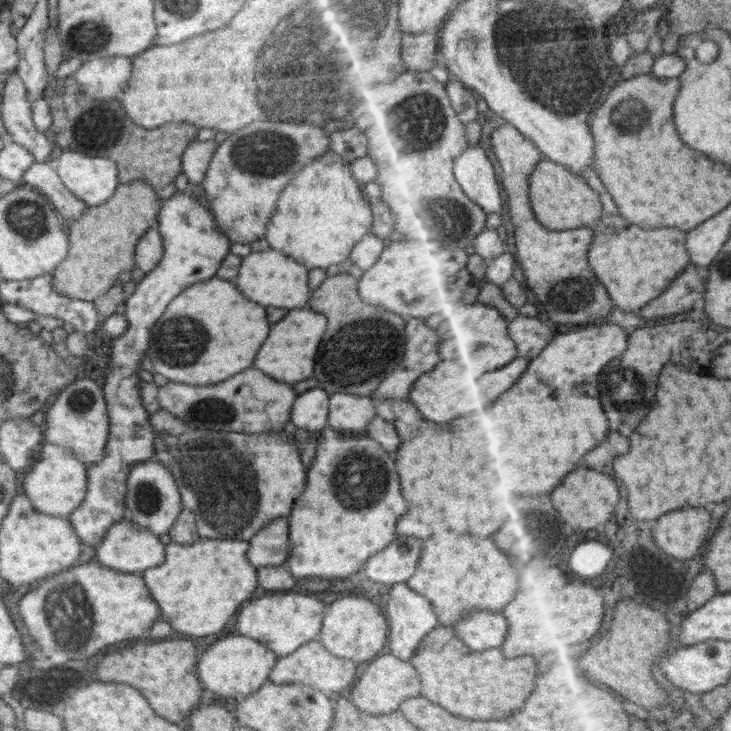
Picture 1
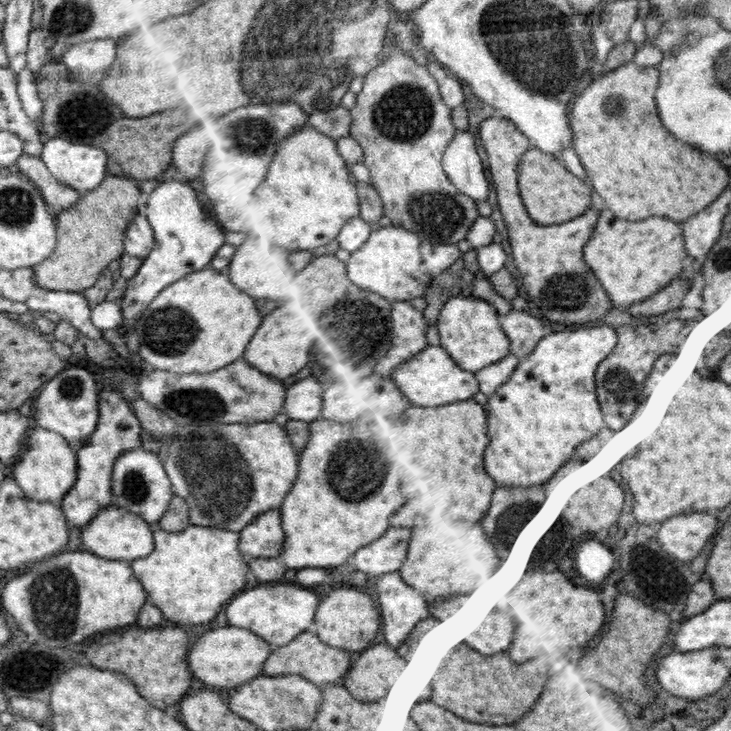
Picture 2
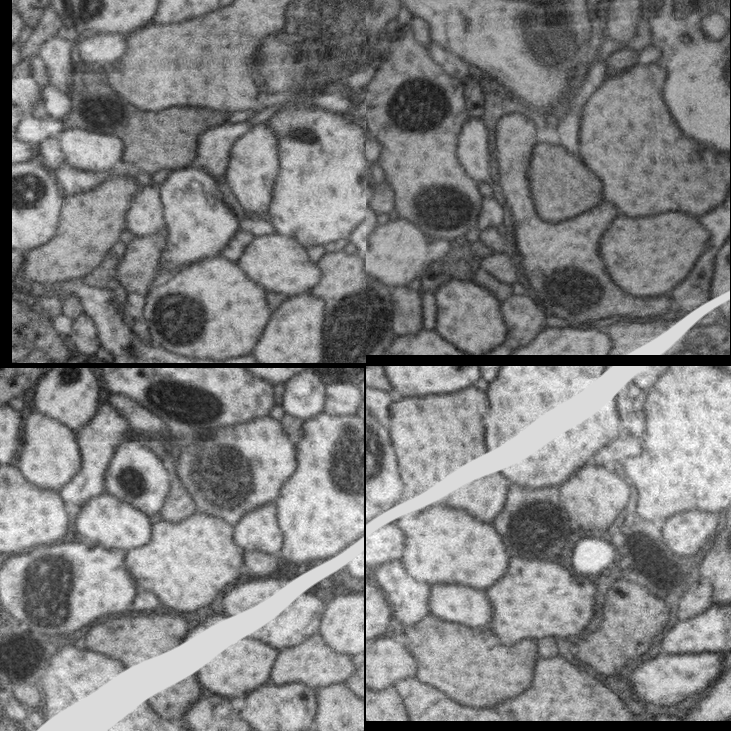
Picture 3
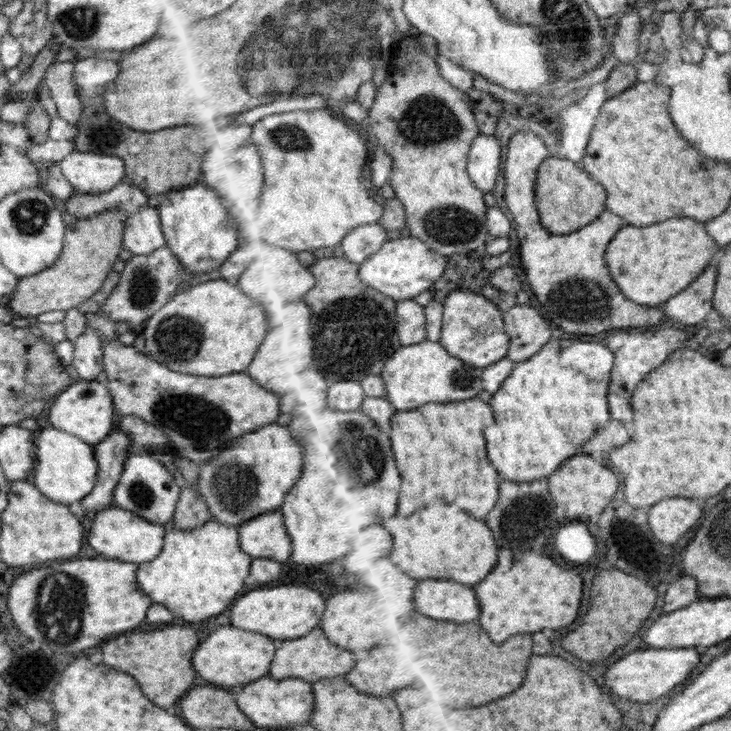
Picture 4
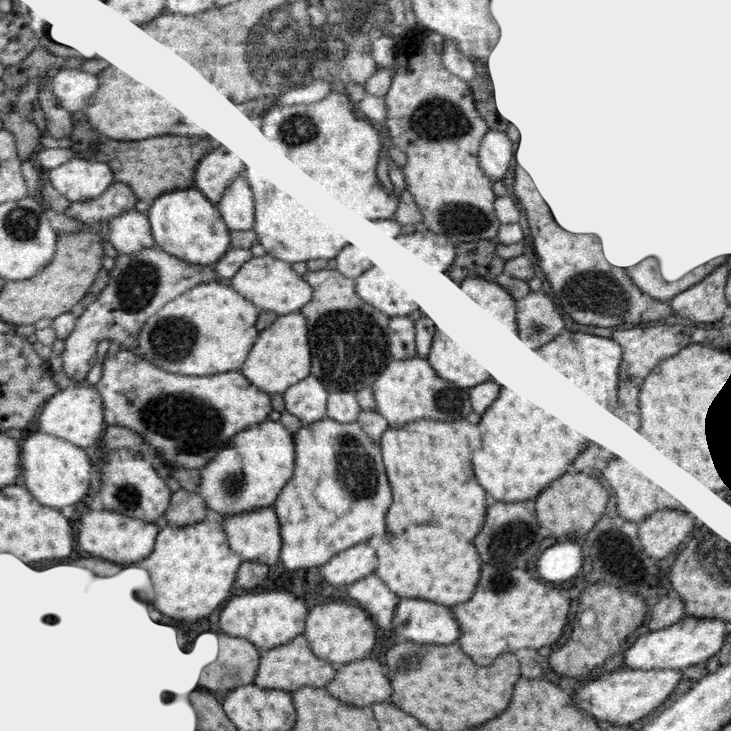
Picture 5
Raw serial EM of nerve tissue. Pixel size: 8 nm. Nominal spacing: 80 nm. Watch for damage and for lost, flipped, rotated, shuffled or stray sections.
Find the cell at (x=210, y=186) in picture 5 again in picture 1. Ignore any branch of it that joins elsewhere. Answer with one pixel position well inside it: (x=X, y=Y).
(x=196, y=162)

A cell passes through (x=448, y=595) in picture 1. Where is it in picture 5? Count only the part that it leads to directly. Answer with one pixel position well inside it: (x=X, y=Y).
(x=431, y=564)

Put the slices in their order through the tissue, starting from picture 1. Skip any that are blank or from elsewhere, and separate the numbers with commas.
1, 2, 3, 4, 5

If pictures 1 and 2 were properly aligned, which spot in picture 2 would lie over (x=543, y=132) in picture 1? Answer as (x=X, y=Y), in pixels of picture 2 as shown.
(x=528, y=121)

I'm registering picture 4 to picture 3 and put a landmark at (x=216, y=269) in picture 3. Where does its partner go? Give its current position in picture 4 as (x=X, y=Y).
(x=214, y=289)

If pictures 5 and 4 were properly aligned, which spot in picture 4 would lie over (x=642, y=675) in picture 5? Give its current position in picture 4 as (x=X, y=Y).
(x=651, y=656)

